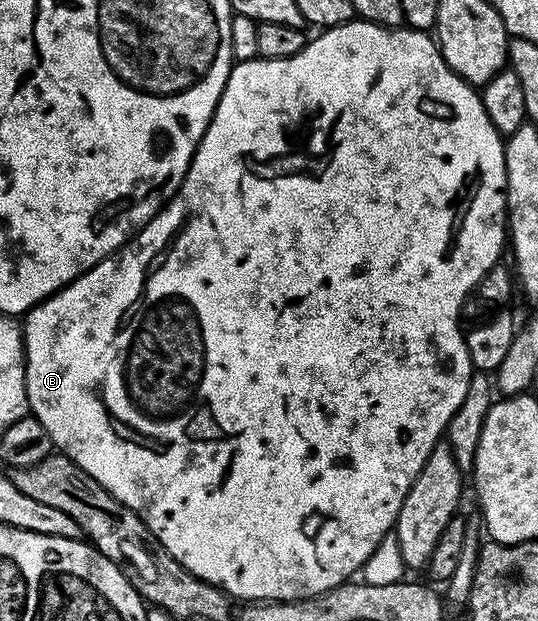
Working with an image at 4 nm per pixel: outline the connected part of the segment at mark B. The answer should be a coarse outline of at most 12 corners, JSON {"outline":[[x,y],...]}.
{"outline":[[429,33],[241,60],[22,320],[241,602],[349,583],[474,371],[504,140]]}

